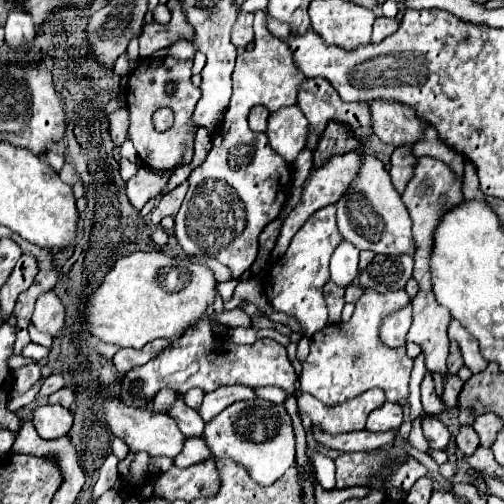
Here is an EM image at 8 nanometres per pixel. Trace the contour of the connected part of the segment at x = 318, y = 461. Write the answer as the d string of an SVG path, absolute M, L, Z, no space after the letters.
M317 451L313 452L312 460L316 470L316 478L320 485L326 490L334 489L336 485L334 462Z

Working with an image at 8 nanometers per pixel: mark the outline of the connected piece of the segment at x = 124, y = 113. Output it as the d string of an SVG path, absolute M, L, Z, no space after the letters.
M122 108L122 110L116 110L114 114L108 116L110 120L110 136L116 142L124 142L128 138L128 110Z

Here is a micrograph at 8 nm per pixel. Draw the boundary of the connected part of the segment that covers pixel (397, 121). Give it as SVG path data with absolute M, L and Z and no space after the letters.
M376 100L370 104L370 112L374 120L374 134L392 146L416 144L426 130L424 122L418 120L414 110L406 108L406 104Z

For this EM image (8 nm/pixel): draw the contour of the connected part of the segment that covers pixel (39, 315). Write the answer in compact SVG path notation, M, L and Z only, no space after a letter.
M46 292L36 300L32 324L44 332L56 338L64 328L64 304L54 292Z

